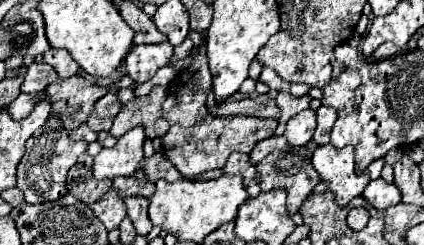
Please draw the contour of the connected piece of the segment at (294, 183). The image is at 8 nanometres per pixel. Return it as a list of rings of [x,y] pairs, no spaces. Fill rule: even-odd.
[[[287,147],[281,151],[273,151],[257,165],[259,175],[261,175],[261,191],[271,191],[275,187],[283,187],[289,193],[287,207],[289,207],[291,215],[295,215],[299,211],[303,201],[313,193],[313,187],[321,181],[319,173],[311,165],[311,155],[313,155],[313,151],[309,147]]]

